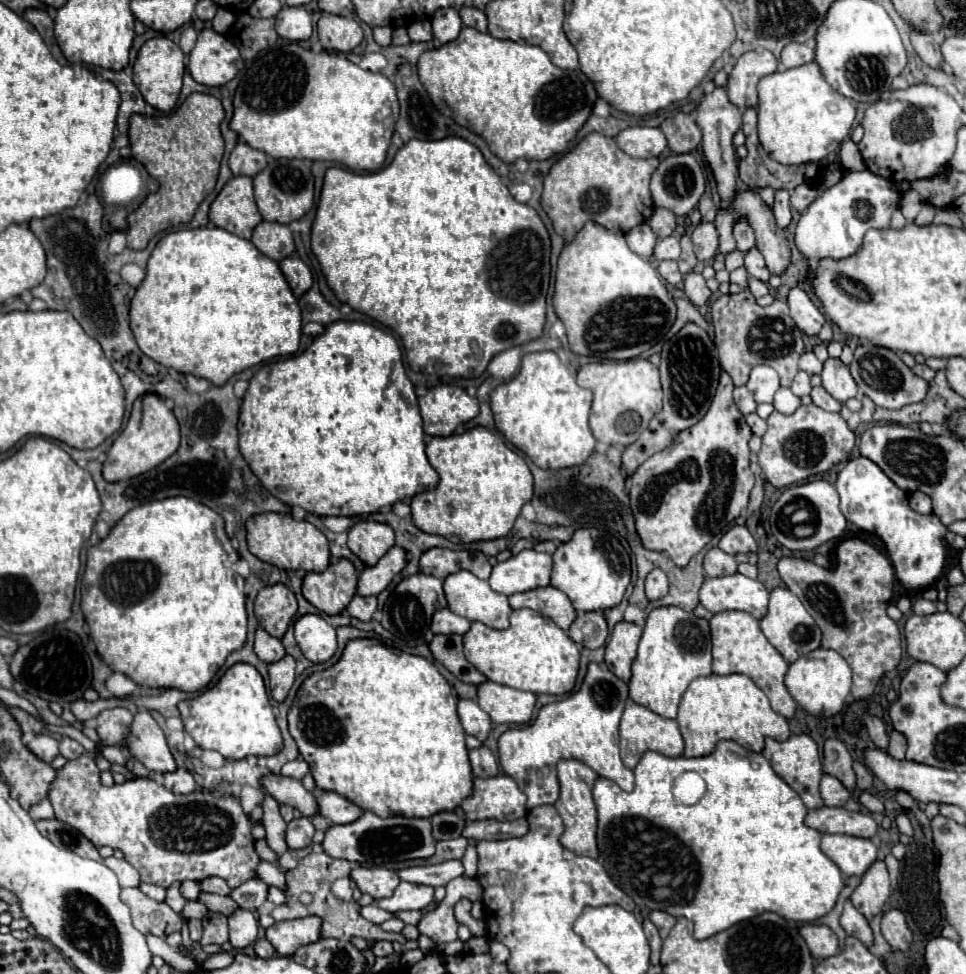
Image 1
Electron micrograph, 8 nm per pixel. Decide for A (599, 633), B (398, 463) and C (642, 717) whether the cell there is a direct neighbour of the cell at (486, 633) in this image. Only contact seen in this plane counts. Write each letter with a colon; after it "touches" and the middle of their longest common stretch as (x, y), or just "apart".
A: touches (573, 640)
B: apart
C: apart

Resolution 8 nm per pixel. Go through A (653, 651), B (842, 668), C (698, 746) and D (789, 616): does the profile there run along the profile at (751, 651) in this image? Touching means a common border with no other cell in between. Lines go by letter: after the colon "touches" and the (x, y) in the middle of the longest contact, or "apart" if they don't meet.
A: touches (711, 646)
B: touches (787, 688)
C: touches (759, 688)
D: touches (771, 643)

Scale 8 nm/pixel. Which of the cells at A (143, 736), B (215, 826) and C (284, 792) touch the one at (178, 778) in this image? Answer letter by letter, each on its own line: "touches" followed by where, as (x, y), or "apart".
A: touches (171, 771)
B: touches (176, 792)
C: apart

